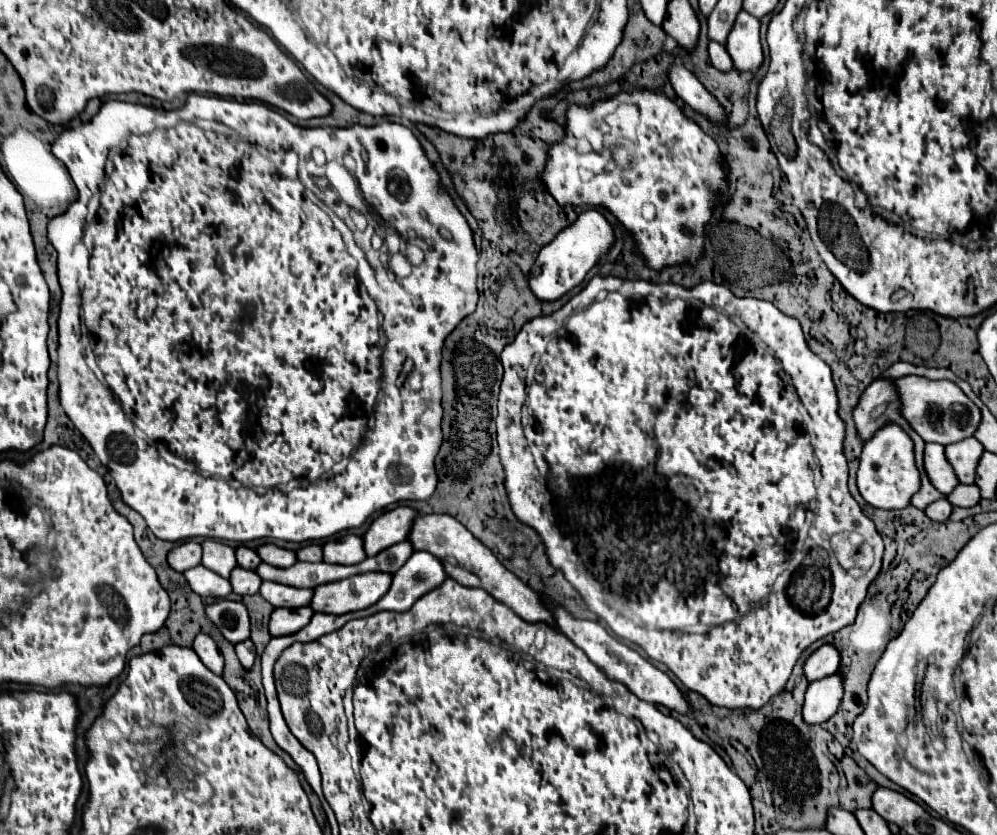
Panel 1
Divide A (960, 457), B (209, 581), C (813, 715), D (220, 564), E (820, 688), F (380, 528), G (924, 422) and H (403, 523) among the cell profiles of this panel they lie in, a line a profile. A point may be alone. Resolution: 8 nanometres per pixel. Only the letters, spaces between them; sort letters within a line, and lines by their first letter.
A
B
C E
D
F H
G

